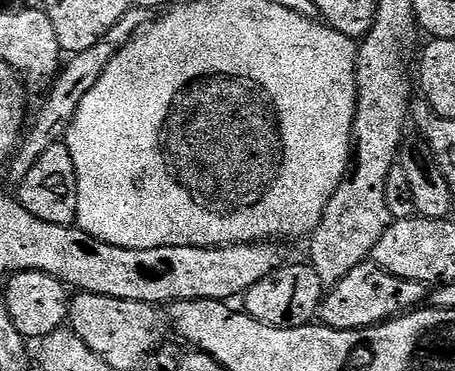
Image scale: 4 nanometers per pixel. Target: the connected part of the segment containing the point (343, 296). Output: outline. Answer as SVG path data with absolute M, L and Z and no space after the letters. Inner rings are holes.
M371 262L362 263L354 267L345 275L340 284L333 286L326 294L318 310L319 322L323 325L338 330L363 329L365 327L377 326L376 323L397 316L399 313L407 312L419 303L428 291L427 286L419 281L404 280L393 277L386 271L381 270ZM380 289L390 291L387 299L376 298L376 292Z

